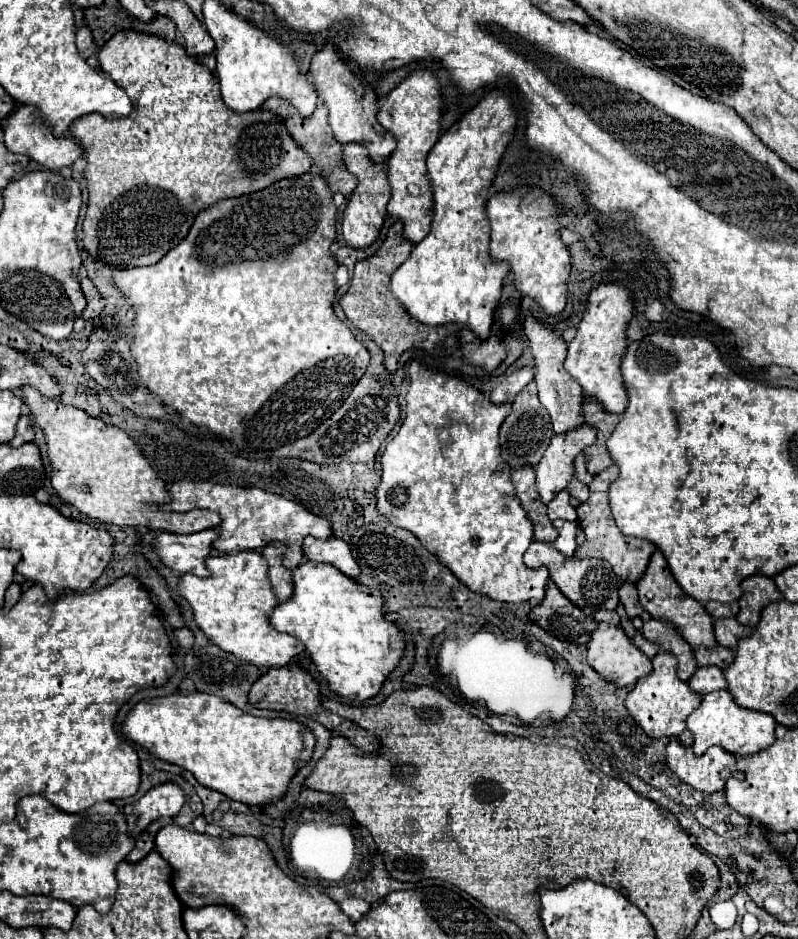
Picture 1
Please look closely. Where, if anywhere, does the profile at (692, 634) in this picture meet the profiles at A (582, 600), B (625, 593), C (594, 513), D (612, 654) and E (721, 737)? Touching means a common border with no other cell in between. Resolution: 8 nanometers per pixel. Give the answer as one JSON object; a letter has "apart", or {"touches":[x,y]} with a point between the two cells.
{"A":"apart","B":{"touches":[638,597]},"C":{"touches":[646,567]},"D":"apart","E":"apart"}

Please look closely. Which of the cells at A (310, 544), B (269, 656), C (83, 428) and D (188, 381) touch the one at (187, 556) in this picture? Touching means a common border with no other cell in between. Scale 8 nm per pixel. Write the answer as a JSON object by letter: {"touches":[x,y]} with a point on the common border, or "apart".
{"A":"apart","B":{"touches":[198,573]},"C":{"touches":[183,533]},"D":"apart"}

